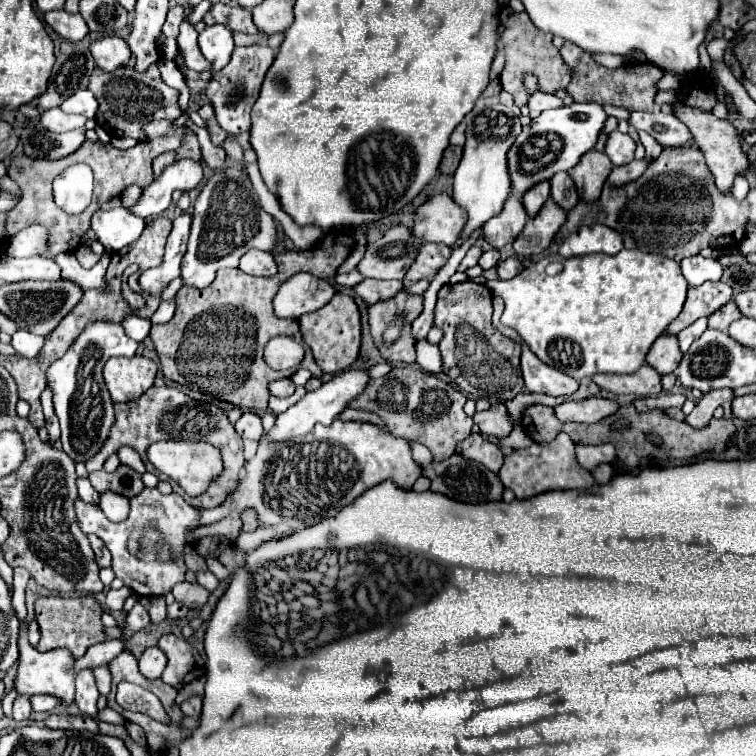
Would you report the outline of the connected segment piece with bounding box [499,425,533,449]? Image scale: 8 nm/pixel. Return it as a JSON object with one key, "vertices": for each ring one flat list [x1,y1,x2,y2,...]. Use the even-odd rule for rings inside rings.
{"vertices":[[520,425,514,426,512,432,499,441,500,446,509,446,514,449,529,447,533,440,524,432]]}

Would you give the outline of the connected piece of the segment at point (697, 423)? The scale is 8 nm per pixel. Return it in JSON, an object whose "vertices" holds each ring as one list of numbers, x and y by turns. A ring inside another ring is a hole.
{"vertices":[[724,388,724,390,712,390,708,394,704,394,704,398,696,404,696,408,686,416,686,422,694,428,702,428,707,426,710,422,710,418,713,418,714,410,726,402,726,400,732,400,734,392,730,388]]}

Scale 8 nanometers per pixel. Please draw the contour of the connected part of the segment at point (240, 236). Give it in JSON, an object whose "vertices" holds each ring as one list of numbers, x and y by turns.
{"vertices":[[228,166,224,170,214,172,214,176,206,182,202,192,198,194,194,202,194,218,192,218,192,230,188,238,188,250,182,258,182,278,186,286,196,286,196,288,206,288,212,284,216,272,220,268,238,268,238,260,242,254,248,250,264,250,272,252,278,244,278,234,276,234,276,224,274,218,262,208,258,194,246,174,244,168,238,166]]}

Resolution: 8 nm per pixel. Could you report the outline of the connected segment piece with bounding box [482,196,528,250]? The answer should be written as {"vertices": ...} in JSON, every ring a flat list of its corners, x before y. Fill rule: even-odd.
{"vertices":[[510,196,506,202,504,202,504,208,498,216,490,218,482,232,484,232,484,240,500,250,504,248,506,244,512,244,514,238,522,232,524,224,526,224,526,210,522,206,522,202,516,198,516,196]]}

